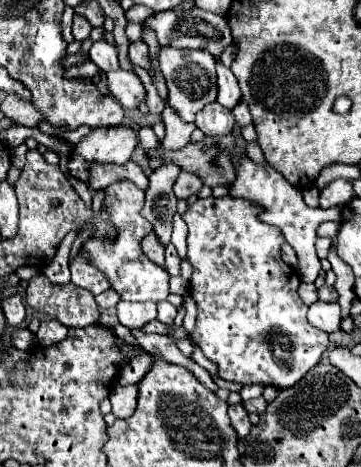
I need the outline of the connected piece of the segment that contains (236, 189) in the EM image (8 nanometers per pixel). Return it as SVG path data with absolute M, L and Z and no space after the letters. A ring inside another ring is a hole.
M239 158L237 166L235 166L235 180L229 184L229 196L231 198L243 198L253 202L255 206L263 206L263 212L259 212L259 220L271 226L277 226L285 240L293 246L293 250L297 252L299 264L297 264L297 274L301 278L301 282L315 282L315 278L321 272L321 264L315 252L315 238L317 238L317 226L319 222L325 221L341 221L341 207L333 206L331 208L309 208L303 202L301 190L291 186L283 174L279 174L277 170L273 170L271 166L261 166L257 162L253 162L251 158Z

